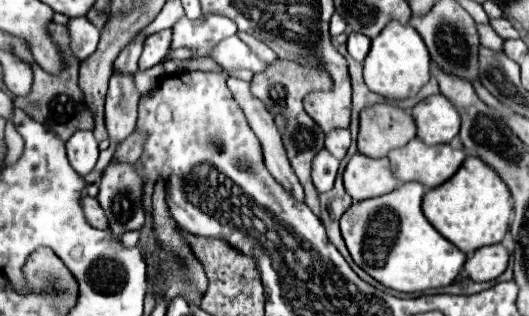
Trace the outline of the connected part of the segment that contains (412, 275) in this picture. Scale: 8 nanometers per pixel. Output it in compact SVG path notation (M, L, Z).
M406 182L400 188L396 188L390 194L354 202L352 208L348 208L340 218L340 230L342 238L350 250L352 260L370 274L376 282L384 284L386 288L398 290L398 292L424 292L430 288L444 288L448 286L462 270L466 262L466 254L460 252L456 246L452 246L442 234L434 230L434 226L426 220L422 212L422 198L426 194L426 188L420 182Z

